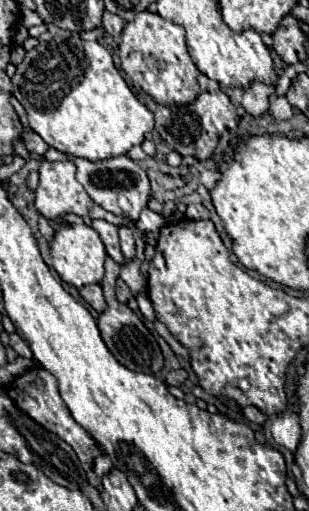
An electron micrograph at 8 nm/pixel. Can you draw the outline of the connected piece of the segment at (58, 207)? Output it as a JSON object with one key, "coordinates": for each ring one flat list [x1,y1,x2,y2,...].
{"coordinates":[[41,160,41,168,39,168,39,186,35,190,35,208,47,218,47,220,55,220,63,214,77,214,83,218,103,218,113,226,133,226,135,220,131,220,129,216,115,216,103,208,99,208,85,192,85,188,77,182,75,178,75,164,71,160,63,160,63,162,49,162,49,160]]}

